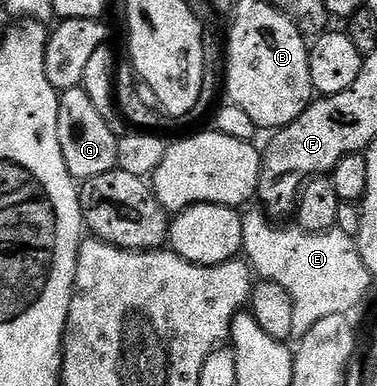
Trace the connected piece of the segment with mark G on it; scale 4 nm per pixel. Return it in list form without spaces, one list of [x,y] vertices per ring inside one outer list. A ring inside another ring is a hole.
[[[82,86],[74,87],[60,94],[57,129],[65,165],[76,181],[101,177],[101,173],[116,170],[117,145],[119,144],[117,132],[108,125],[105,117],[101,117],[101,113],[97,113],[93,101],[89,101],[89,93],[85,93]]]

